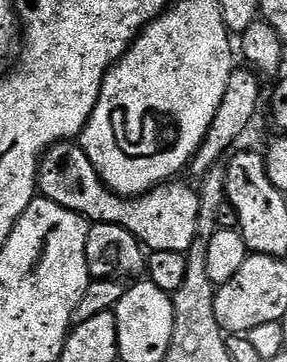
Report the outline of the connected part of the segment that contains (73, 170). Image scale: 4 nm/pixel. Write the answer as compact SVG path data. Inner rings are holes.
M74 140L49 146L38 164L38 190L41 197L82 215L87 223L107 222L123 226L150 252L159 250L185 254L196 236L200 216L198 191L193 185L185 186L178 181L182 180L155 186L145 194L123 197L114 193L102 182L92 160L88 160L81 145Z

